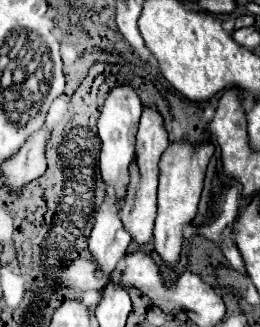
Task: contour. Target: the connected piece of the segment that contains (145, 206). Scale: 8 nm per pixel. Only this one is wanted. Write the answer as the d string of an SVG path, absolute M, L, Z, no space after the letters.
M144 108L142 118L140 118L140 128L136 136L136 158L132 162L132 180L126 196L126 204L120 210L120 218L124 222L124 228L132 236L132 240L140 246L146 248L152 242L152 232L154 232L154 220L156 220L156 194L158 194L158 176L160 176L160 158L164 150L168 148L168 134L162 126L162 116L156 110Z

